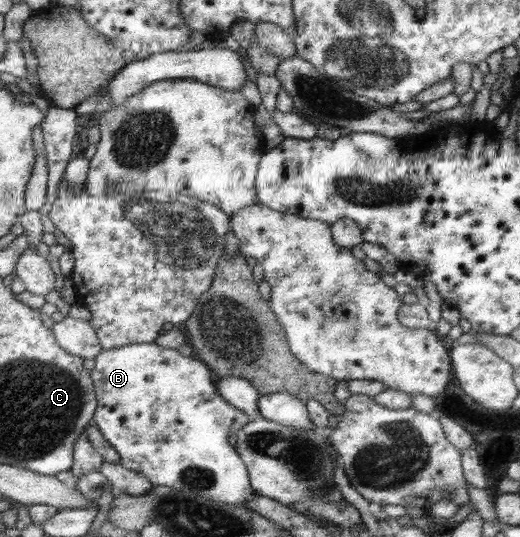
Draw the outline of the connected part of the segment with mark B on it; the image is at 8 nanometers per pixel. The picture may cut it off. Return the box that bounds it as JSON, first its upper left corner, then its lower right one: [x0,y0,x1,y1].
[91,343,256,508]

